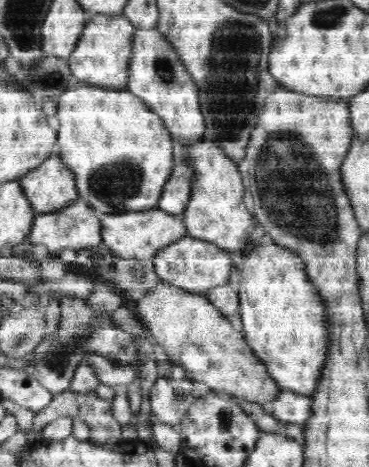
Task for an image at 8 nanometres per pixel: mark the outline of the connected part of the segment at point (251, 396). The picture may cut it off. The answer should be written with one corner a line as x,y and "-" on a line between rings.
156,285
148,295
131,305
147,333
166,350
169,361
181,365
190,379
202,382
212,390
226,392
237,400
261,405
274,401
281,393
278,382
246,343
243,332
232,329
229,319
206,297
186,293
178,287

